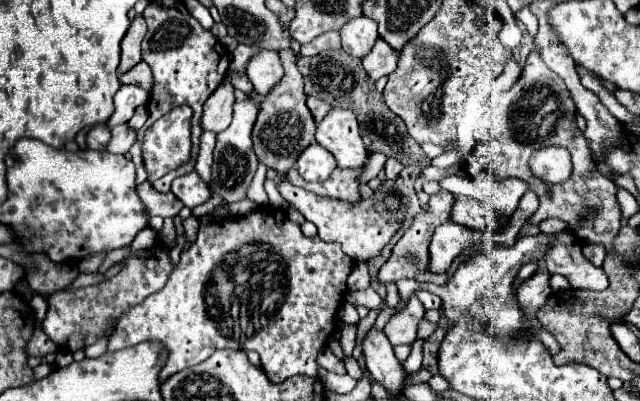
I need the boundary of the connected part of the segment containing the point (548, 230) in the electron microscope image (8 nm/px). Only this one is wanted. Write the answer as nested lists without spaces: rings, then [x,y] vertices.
[[[548,218],[539,224],[540,232],[546,234],[555,234],[563,231],[567,224],[558,218]]]

